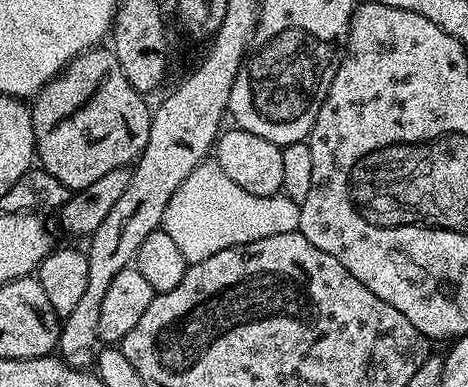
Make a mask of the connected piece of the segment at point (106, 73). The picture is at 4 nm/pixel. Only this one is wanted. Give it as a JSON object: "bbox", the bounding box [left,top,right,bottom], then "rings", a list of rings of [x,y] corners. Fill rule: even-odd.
{"bbox":[30,45,152,192],"rings":[[[99,45],[83,55],[77,57],[67,65],[63,71],[54,79],[50,79],[46,84],[38,90],[38,94],[33,96],[32,106],[30,107],[30,116],[34,122],[34,145],[36,148],[37,162],[48,173],[52,173],[52,177],[56,177],[56,181],[60,181],[60,185],[70,188],[71,192],[83,191],[88,185],[92,185],[92,181],[96,181],[99,177],[104,177],[104,173],[112,173],[112,169],[120,169],[121,167],[130,167],[141,155],[144,145],[148,145],[148,133],[150,132],[150,117],[152,114],[151,104],[136,89],[128,83],[122,76],[120,70],[120,61],[114,55],[113,50],[107,49],[105,46]]]}

